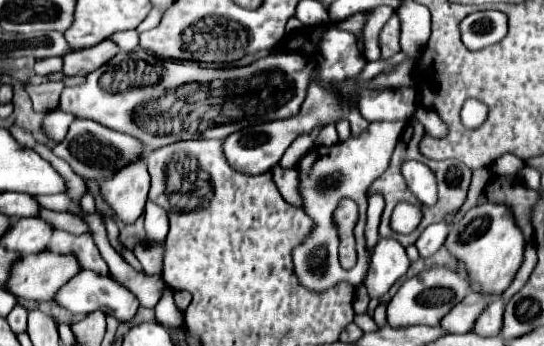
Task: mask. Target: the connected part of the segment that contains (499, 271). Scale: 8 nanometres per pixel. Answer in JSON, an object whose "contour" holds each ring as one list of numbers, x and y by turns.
{"contour":[[483,203,471,209,457,225,449,227,445,245,459,261,465,263,467,277,491,295,499,295,511,285,525,255,523,231,515,223,511,209,499,203]]}

